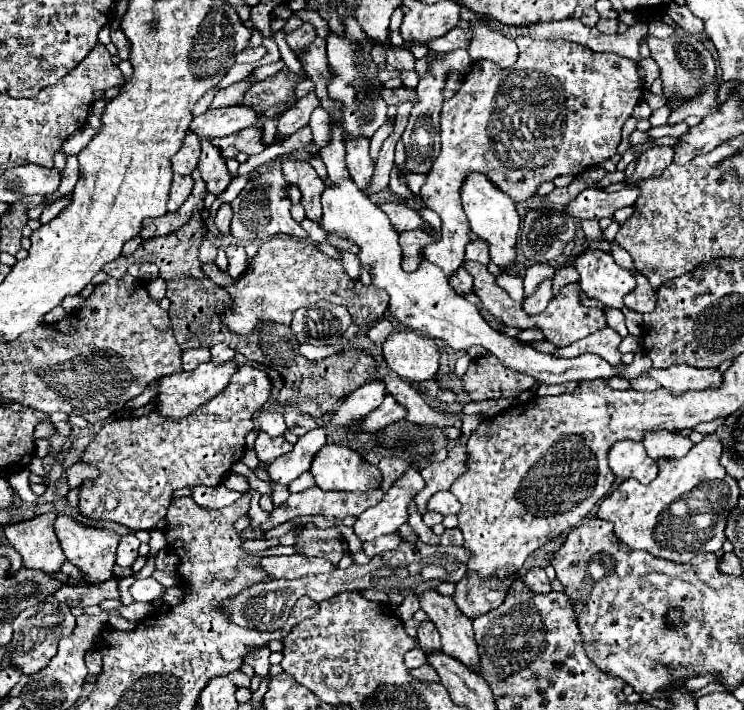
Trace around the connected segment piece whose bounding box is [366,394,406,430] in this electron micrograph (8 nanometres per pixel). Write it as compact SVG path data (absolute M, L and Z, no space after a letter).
M386 394L384 402L366 416L366 428L378 430L378 428L384 428L390 422L396 422L402 418L406 418L406 408L402 404L398 404L392 394Z

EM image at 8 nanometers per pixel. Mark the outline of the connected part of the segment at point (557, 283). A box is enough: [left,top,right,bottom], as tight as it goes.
[552,254,578,296]

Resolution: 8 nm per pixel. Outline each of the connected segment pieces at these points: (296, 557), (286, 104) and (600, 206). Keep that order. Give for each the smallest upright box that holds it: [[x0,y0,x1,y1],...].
[[258,554,334,580],[242,68,302,128],[566,188,640,221]]

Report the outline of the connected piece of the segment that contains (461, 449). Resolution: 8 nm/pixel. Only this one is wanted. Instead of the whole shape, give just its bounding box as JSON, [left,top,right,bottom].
[416,446,468,514]

